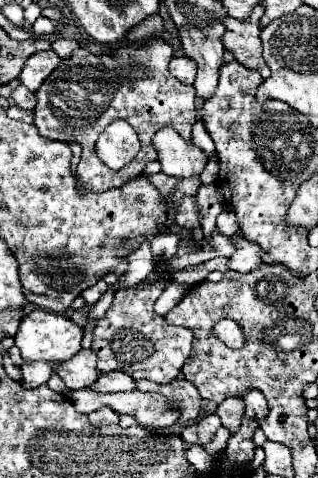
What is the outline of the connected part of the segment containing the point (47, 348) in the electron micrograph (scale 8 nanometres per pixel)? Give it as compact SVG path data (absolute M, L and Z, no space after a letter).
M34 309L24 315L20 321L18 333L16 333L16 347L22 353L22 359L32 363L32 361L48 361L48 363L62 363L72 359L80 349L82 341L82 331L80 327L74 325L74 321L66 319L64 315L56 315L44 309Z

